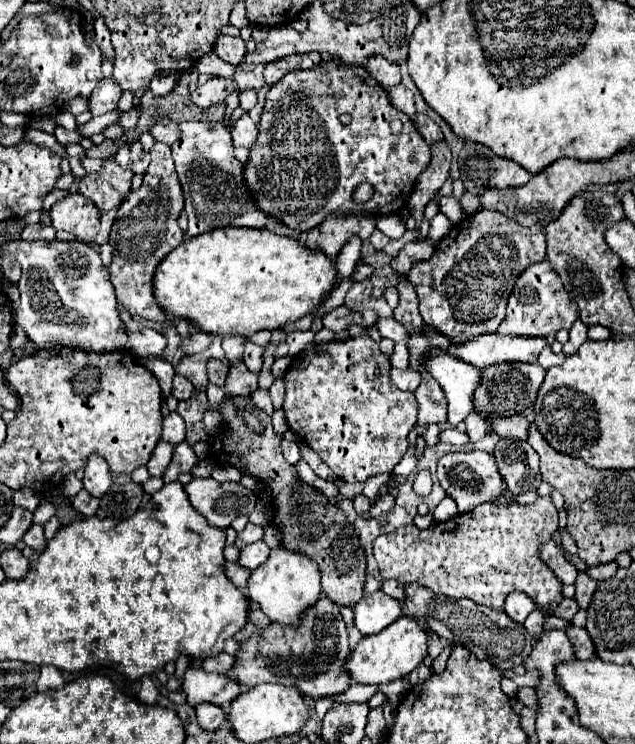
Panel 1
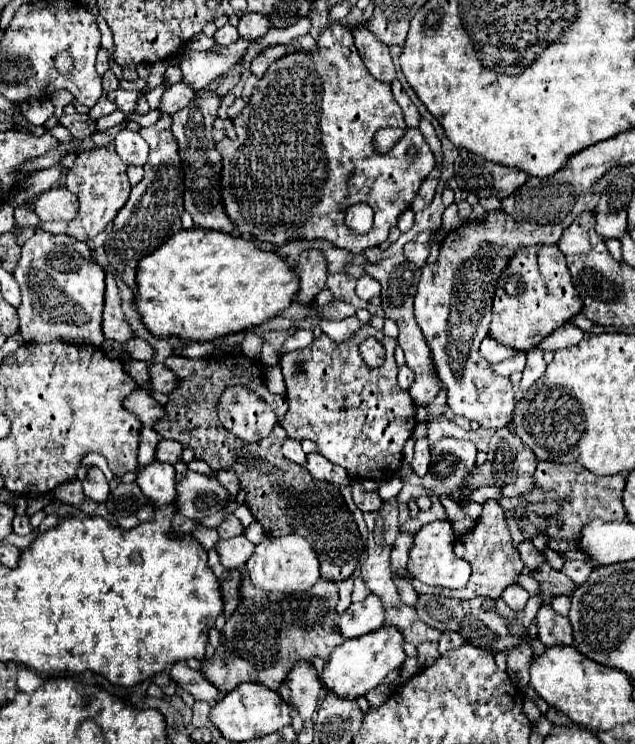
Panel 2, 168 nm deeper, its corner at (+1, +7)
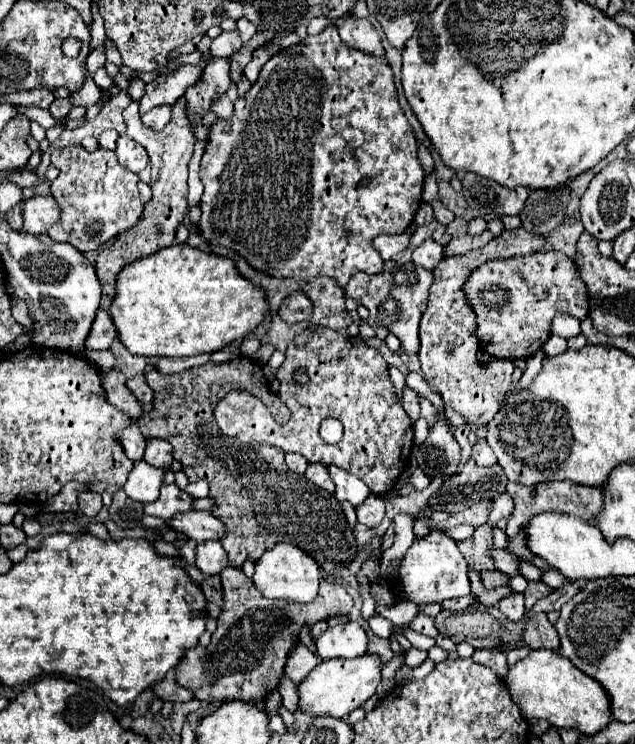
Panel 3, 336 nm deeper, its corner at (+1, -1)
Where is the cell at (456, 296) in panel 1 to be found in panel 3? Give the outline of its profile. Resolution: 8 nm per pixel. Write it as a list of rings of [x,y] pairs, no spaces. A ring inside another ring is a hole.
[[[505,229],[499,237],[495,237],[485,247],[469,251],[465,255],[443,257],[439,265],[433,269],[433,283],[429,287],[429,303],[427,303],[427,311],[423,313],[421,327],[419,327],[421,349],[417,355],[419,355],[421,371],[427,383],[435,387],[435,391],[443,397],[447,407],[455,409],[469,423],[487,425],[497,415],[497,411],[501,409],[501,401],[505,399],[511,387],[513,363],[505,359],[493,359],[487,367],[479,365],[475,313],[469,309],[469,303],[465,301],[465,293],[463,293],[465,277],[469,277],[469,273],[473,273],[485,261],[493,261],[497,257],[529,255],[533,251],[539,251],[543,243],[545,243],[543,237],[531,235],[525,229],[513,229],[513,231]]]

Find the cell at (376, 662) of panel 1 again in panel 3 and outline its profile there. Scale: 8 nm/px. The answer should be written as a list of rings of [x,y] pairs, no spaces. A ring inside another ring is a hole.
[[[361,655],[355,659],[333,659],[333,661],[321,661],[299,685],[299,703],[297,711],[307,713],[311,717],[335,717],[343,719],[353,709],[361,707],[377,689],[381,681],[381,661],[377,655]]]

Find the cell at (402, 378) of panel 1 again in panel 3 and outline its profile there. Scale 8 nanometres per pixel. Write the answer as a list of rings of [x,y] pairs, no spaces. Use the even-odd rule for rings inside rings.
[[[411,387],[403,389],[403,409],[411,421],[419,419],[419,397]]]

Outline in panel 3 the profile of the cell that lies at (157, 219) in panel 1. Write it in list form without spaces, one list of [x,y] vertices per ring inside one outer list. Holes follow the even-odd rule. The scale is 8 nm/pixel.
[[[185,97],[177,99],[177,103],[173,105],[173,111],[171,111],[171,121],[161,131],[151,131],[141,125],[141,115],[137,113],[137,101],[133,101],[123,113],[125,123],[127,123],[127,135],[133,137],[135,141],[139,141],[145,147],[145,151],[149,153],[153,199],[149,203],[145,203],[145,209],[143,209],[143,215],[141,215],[141,221],[137,223],[137,227],[121,233],[115,239],[113,247],[109,247],[107,251],[101,251],[97,255],[95,273],[103,285],[103,293],[109,297],[115,295],[117,273],[123,267],[175,243],[175,227],[183,221],[183,215],[187,209],[187,165],[189,165],[189,159],[193,155],[193,145],[195,145],[195,137],[191,133],[185,107],[187,107]]]

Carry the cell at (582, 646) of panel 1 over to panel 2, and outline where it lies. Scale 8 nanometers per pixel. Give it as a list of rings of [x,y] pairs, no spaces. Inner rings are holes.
[[[549,603],[541,605],[535,621],[539,627],[539,641],[545,647],[573,645],[573,627],[571,627],[569,619],[555,613]]]

